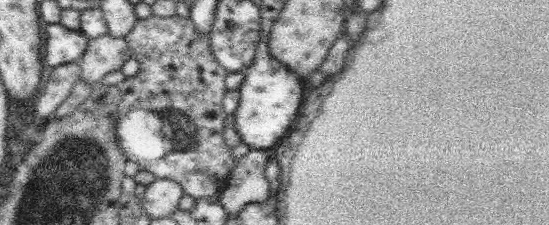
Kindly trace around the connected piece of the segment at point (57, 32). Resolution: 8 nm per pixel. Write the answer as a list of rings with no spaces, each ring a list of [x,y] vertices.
[[[60,23],[46,26],[46,65],[55,68],[68,62],[79,62],[89,38],[81,30],[71,30]]]

